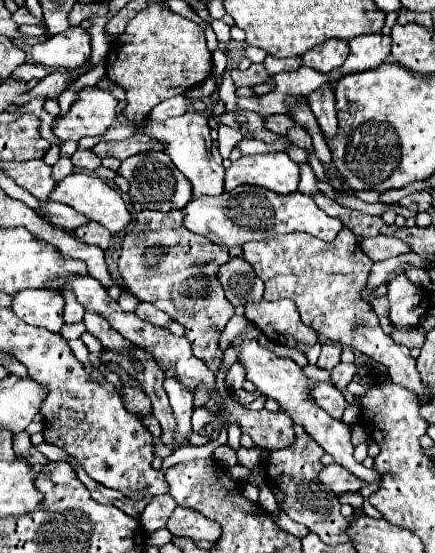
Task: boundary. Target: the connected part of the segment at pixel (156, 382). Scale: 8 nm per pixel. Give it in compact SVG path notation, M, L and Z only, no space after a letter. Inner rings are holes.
M132 347L132 353L128 355L116 355L116 353L108 353L102 351L100 353L102 363L106 361L116 361L128 375L132 375L134 379L138 379L144 387L144 393L150 397L152 401L152 413L156 415L156 419L162 425L162 443L170 447L172 443L172 431L174 431L174 415L168 403L168 395L164 391L164 371L156 365L156 361L140 347Z

